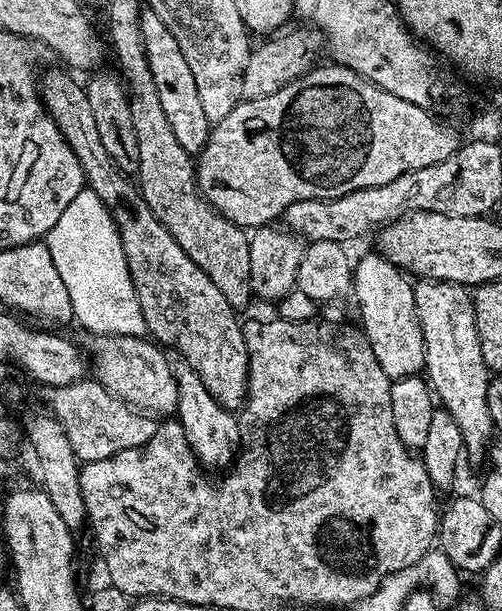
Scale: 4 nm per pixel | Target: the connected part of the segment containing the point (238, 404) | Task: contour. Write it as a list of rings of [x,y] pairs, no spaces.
[[[64,67],[49,68],[40,73],[39,91],[45,108],[49,111],[49,117],[53,124],[63,134],[67,146],[79,158],[79,166],[85,175],[85,183],[95,194],[99,194],[101,201],[107,206],[115,226],[119,230],[119,238],[123,242],[123,254],[127,254],[127,266],[129,267],[130,282],[135,286],[135,294],[139,298],[139,306],[143,310],[143,318],[147,322],[147,333],[158,345],[170,344],[183,359],[186,360],[188,371],[194,372],[207,386],[211,398],[215,398],[220,405],[229,411],[236,411],[244,405],[246,396],[249,395],[249,355],[245,345],[245,330],[242,321],[237,321],[238,313],[223,298],[219,286],[183,254],[179,242],[175,242],[173,235],[155,218],[151,206],[141,197],[140,187],[131,179],[130,173],[119,170],[115,162],[111,162],[111,154],[103,147],[99,138],[95,118],[87,103],[82,81],[77,81],[72,71]]]

